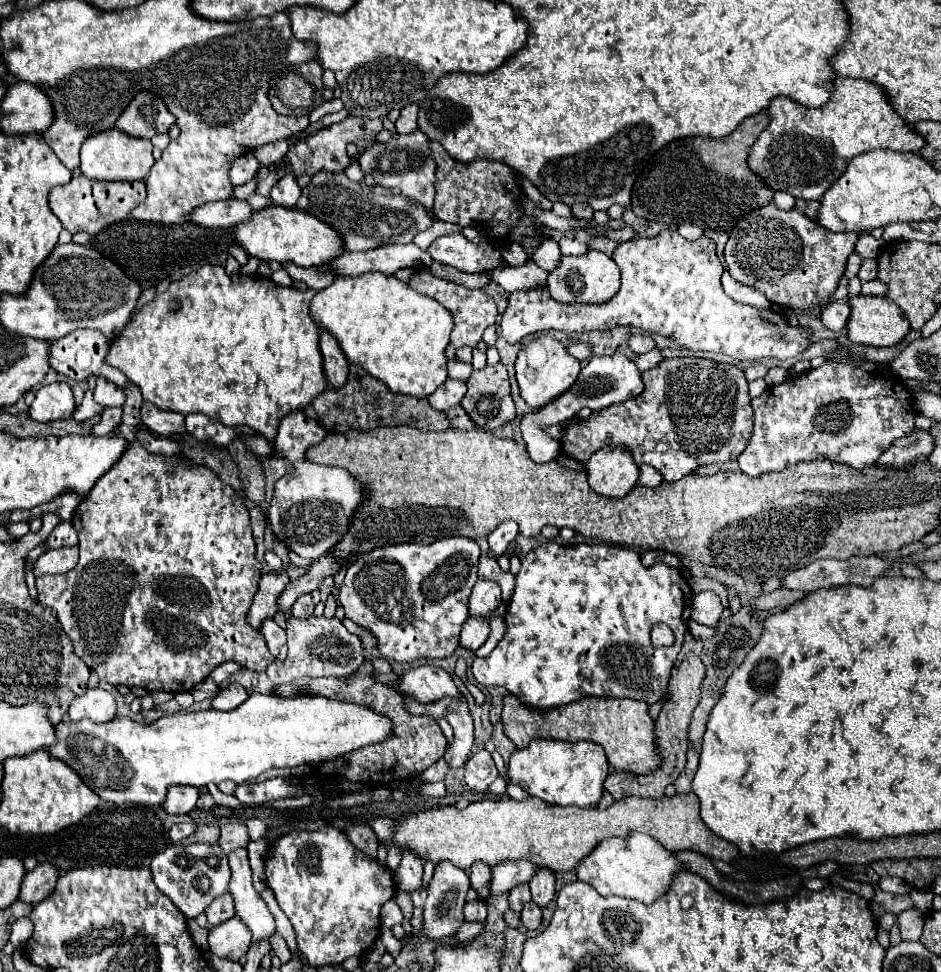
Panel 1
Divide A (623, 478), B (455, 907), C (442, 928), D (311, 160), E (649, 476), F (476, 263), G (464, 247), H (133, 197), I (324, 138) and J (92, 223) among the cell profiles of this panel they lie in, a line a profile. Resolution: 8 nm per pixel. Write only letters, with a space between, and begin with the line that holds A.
A
B C
D I
E
F G
H J

